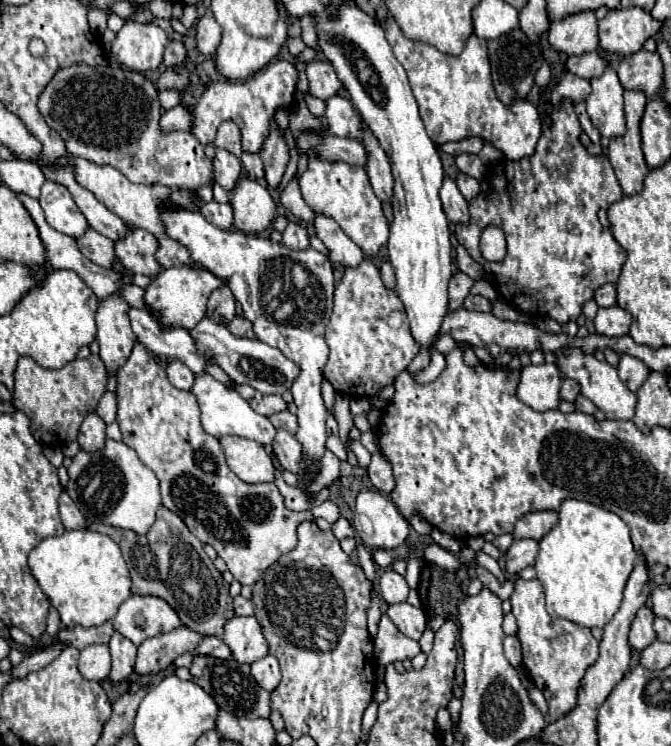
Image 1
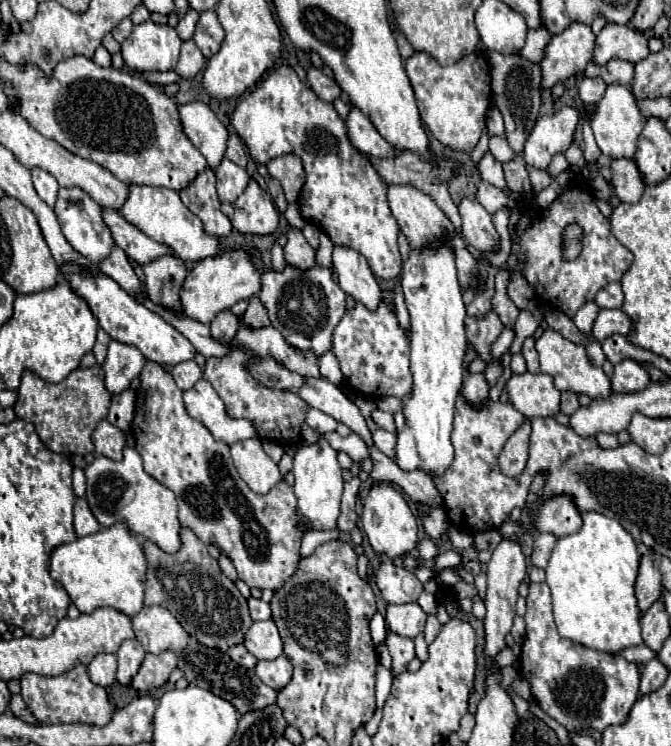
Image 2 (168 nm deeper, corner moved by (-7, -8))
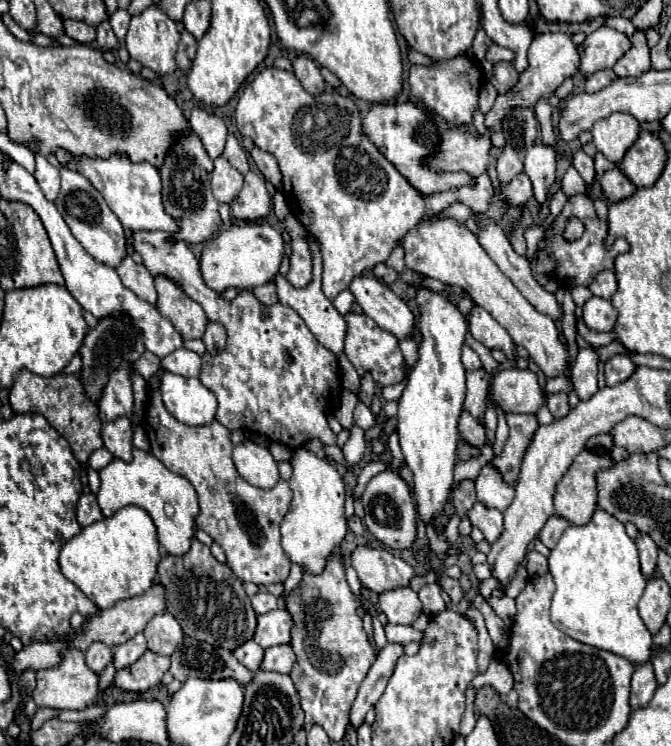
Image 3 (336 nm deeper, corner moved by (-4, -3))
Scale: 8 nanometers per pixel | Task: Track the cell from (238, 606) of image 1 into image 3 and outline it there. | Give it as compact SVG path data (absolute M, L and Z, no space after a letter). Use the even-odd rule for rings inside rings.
M256 593L252 597L252 607L254 607L254 611L258 615L260 613L268 613L268 611L272 611L272 609L278 607L278 597L274 597L270 593Z

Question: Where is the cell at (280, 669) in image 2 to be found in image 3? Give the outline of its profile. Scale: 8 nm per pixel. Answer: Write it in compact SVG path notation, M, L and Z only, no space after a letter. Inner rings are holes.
M276 645L276 647L270 647L264 651L260 669L276 671L276 673L290 673L294 661L296 661L296 655L290 645Z

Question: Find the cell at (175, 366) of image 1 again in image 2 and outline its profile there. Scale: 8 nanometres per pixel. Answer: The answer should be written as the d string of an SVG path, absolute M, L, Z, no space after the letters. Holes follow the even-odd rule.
M187 360L187 362L175 364L173 370L171 370L171 376L173 376L175 384L177 384L181 390L189 390L197 380L201 380L203 372L201 372L201 368L195 364L195 360Z

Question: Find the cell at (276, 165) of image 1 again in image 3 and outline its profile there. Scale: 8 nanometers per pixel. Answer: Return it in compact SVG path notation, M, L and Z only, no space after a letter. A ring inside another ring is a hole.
M276 191L274 197L272 197L272 201L274 201L274 213L276 213L276 217L278 217L280 221L284 221L284 217L290 213L288 203L286 203L286 199L284 199L284 193L282 193L282 191Z

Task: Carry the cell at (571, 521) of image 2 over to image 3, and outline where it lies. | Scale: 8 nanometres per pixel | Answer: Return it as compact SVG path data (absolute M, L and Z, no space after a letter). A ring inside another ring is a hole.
M584 449L556 485L554 493L556 517L564 517L572 525L586 525L596 509L594 473L610 465L612 465L610 457L602 457Z

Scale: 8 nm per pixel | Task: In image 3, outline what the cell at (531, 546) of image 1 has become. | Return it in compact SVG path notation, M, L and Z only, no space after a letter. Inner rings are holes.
M552 515L552 517L546 521L546 525L542 527L538 539L540 539L548 549L552 549L552 547L558 543L560 535L564 533L564 529L566 529L568 525L570 525L570 523L568 523L566 519L560 519L560 517Z

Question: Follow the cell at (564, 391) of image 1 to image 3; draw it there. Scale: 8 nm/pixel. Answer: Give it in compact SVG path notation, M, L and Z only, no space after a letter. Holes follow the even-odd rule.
M552 393L552 395L548 395L546 407L548 407L548 409L550 409L550 413L554 415L554 419L564 417L564 415L570 411L568 395L566 395L566 393Z

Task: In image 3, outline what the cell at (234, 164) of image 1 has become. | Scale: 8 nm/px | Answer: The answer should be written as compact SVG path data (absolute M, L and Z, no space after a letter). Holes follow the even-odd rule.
M218 157L214 161L212 193L218 203L232 203L234 197L240 193L242 183L244 183L244 177L228 161L224 161L224 157Z

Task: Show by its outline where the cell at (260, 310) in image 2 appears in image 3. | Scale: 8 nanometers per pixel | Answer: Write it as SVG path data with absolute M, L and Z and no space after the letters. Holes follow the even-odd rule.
M270 281L270 283L266 283L266 285L260 285L260 287L252 289L252 293L256 295L256 299L258 299L262 305L274 305L274 303L278 303L274 281Z

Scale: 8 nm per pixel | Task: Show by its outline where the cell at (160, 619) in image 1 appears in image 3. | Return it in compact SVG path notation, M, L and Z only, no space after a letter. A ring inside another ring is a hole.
M168 611L158 613L156 617L152 617L152 621L148 621L146 629L144 629L144 637L148 641L148 649L158 653L158 655L172 655L176 645L180 645L180 641L184 639L182 627L176 621L176 617L172 617Z

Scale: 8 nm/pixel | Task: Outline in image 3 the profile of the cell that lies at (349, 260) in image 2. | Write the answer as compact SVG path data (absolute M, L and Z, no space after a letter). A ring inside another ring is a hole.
M362 275L354 277L348 289L354 293L364 313L376 321L376 325L394 333L398 339L412 335L414 331L412 311L398 295L394 295L376 277L362 277Z

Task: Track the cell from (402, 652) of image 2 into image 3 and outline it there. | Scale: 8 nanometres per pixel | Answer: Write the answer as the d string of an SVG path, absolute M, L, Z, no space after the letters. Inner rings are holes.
M388 643L384 649L378 651L378 659L370 667L366 679L362 681L358 697L352 705L352 711L350 711L352 729L358 729L364 723L368 709L382 697L382 693L384 693L384 689L386 689L386 685L394 673L396 661L402 655L404 655L404 647L396 645L396 643Z

